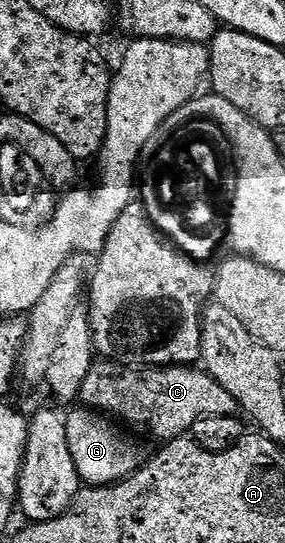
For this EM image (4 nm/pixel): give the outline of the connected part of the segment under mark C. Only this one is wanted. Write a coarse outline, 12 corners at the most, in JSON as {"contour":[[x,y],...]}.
{"contour":[[95,362],[81,402],[158,441],[237,400],[205,370]]}

